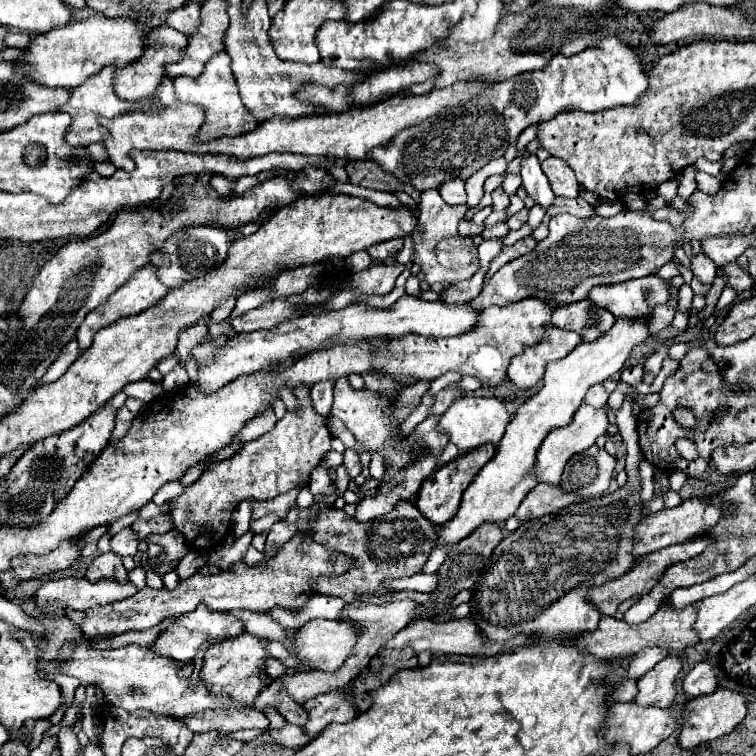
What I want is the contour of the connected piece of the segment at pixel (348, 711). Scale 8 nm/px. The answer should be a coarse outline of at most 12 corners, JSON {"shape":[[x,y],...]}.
{"shape":[[353,685],[303,703],[303,731],[319,735],[331,723],[359,715]]}

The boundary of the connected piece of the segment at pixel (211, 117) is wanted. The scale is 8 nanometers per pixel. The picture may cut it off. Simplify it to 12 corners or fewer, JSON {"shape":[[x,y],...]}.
{"shape":[[231,59],[175,77],[181,103],[205,107],[201,139],[237,137],[259,123],[237,103]]}

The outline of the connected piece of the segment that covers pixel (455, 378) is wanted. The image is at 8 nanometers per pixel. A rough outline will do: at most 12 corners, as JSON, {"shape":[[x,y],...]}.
{"shape":[[457,372],[446,373],[432,381],[427,394],[435,396],[448,385],[458,382]]}

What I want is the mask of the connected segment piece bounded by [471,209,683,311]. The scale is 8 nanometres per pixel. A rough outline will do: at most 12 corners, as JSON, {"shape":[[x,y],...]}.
{"shape":[[641,211],[549,221],[471,301],[565,305],[653,275],[683,237]]}

